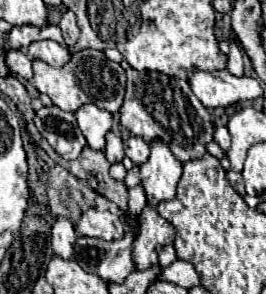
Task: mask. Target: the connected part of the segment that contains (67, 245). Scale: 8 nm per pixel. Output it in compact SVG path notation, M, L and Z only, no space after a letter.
M59 217L51 229L51 247L53 247L53 253L61 259L73 259L73 245L77 241L77 235L75 235L75 229L73 225L65 219L65 217Z

